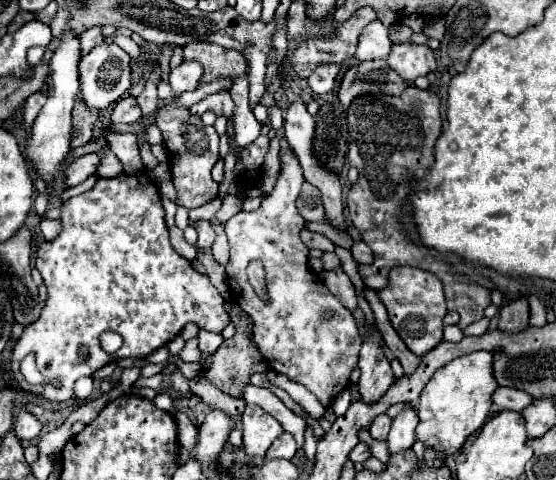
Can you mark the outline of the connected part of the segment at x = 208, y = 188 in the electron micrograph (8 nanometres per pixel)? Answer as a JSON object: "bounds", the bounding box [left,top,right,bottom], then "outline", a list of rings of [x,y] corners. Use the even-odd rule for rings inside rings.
{"bounds":[154,101,218,209],"outline":[[[176,101],[164,103],[154,115],[154,123],[164,135],[168,161],[172,169],[172,181],[176,187],[176,203],[192,209],[218,197],[218,183],[212,181],[210,171],[218,161],[218,133],[212,125],[204,125],[200,117],[190,115],[188,107],[180,107]]]}

